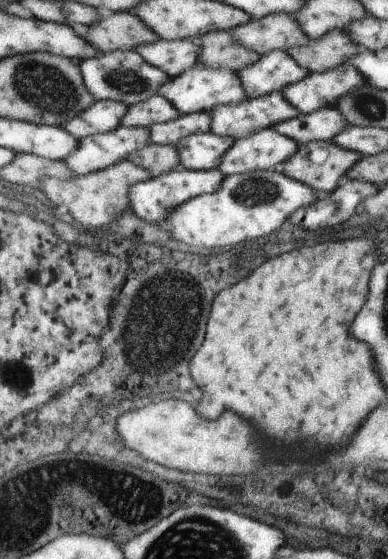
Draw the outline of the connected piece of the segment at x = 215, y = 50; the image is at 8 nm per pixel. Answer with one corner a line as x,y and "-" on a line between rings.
218,31
198,38
202,45
202,66
234,72
260,61
260,53
243,47
230,32

